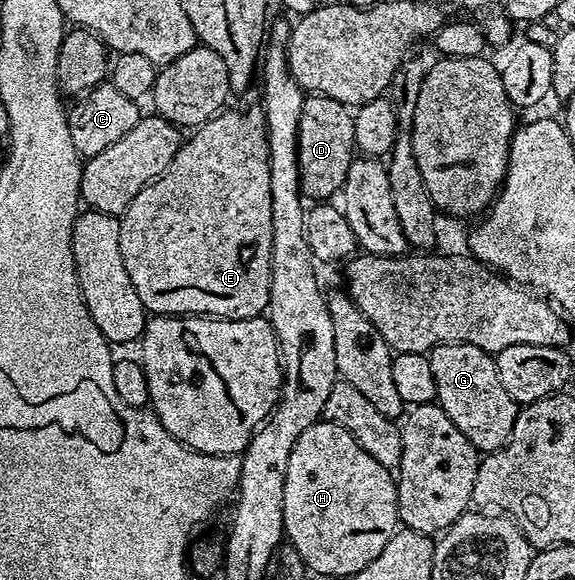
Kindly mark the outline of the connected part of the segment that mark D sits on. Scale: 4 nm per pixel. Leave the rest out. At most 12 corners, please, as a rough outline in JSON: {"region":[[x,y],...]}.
{"region":[[305,96],[296,159],[305,198],[337,196],[354,159],[349,106]]}

